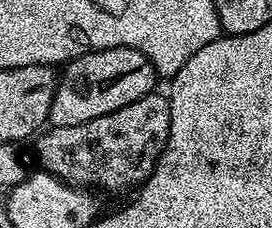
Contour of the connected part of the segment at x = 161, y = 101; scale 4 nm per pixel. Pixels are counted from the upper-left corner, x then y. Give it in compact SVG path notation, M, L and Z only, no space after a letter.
M152 91L137 99L137 103L121 107L121 111L101 115L101 119L89 119L89 123L77 123L77 127L44 128L33 141L38 168L76 187L96 185L111 193L134 190L155 169L167 145L170 126L170 100L159 91Z

